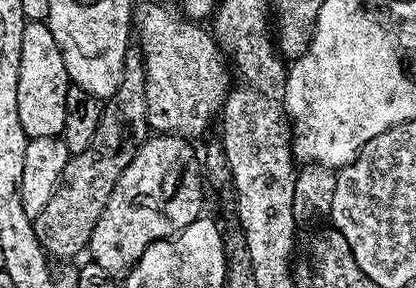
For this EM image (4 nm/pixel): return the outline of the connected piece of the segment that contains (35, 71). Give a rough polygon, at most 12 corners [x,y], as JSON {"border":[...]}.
{"border":[[50,27],[22,31],[22,131],[59,137],[70,88]]}

